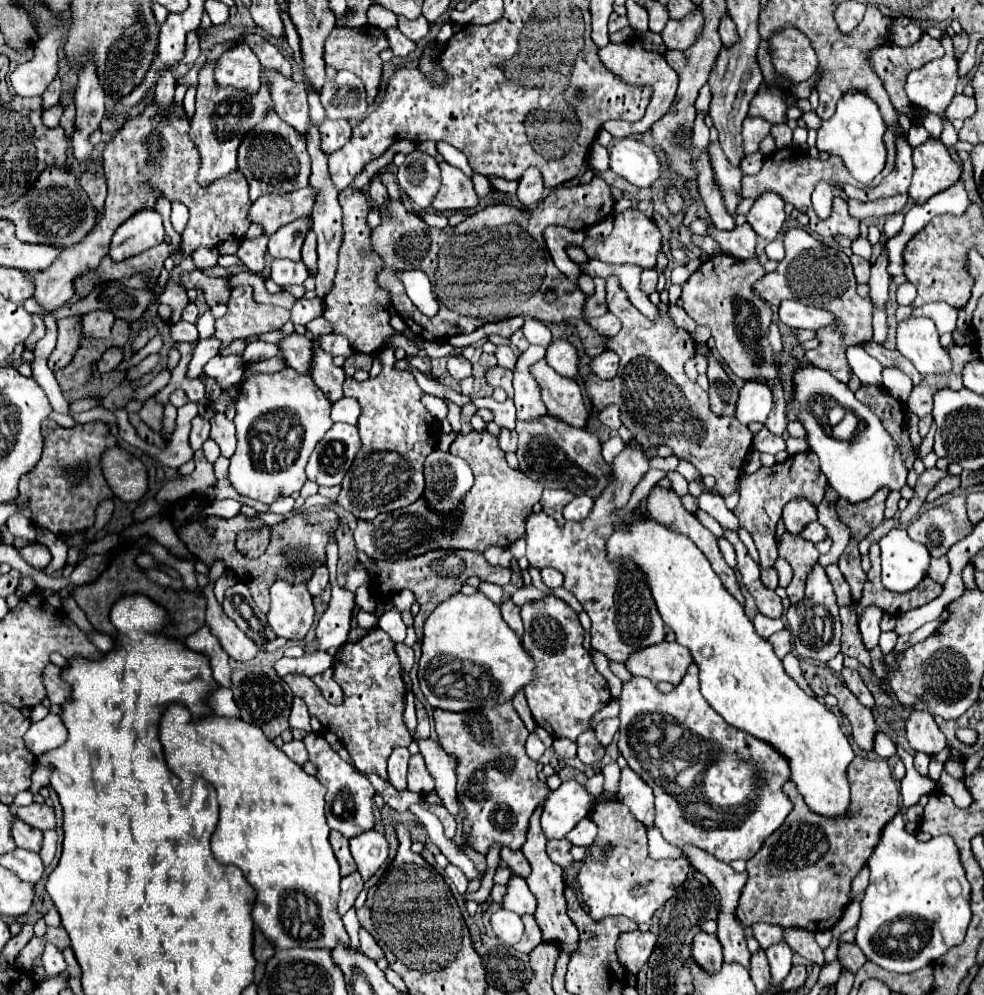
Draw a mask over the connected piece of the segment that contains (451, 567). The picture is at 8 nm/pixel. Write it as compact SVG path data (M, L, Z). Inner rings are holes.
M432 550L422 556L404 558L404 560L378 560L378 566L380 566L380 572L370 580L370 586L376 592L376 596L390 598L392 594L404 588L414 592L416 602L420 604L420 612L414 618L414 630L418 634L418 640L422 640L422 624L428 618L428 614L446 598L458 594L466 578L476 576L480 580L504 586L510 582L510 576L512 576L510 568L492 566L486 562L482 552L470 552L470 550Z

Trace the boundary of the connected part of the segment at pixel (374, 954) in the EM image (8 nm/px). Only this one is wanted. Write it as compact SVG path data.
M360 928L360 948L362 948L362 952L364 952L368 958L372 958L372 960L378 960L378 958L384 956L384 952L382 952L380 946L376 944L376 940L374 940L364 928Z

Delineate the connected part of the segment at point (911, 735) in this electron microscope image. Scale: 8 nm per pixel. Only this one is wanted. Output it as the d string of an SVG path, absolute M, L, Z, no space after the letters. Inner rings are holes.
M910 712L910 718L906 722L906 734L912 750L922 750L933 756L944 750L946 736L934 722L934 718L926 712Z

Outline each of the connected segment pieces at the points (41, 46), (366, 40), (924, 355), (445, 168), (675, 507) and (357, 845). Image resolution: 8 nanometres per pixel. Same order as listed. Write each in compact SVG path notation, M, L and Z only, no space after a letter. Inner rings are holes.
M54 28L34 46L34 58L20 64L12 74L10 82L18 96L42 96L48 84L58 76L58 48L62 28Z
M366 24L362 28L334 28L324 42L324 60L328 66L332 66L336 70L354 72L364 82L368 104L374 104L374 98L376 98L378 86L380 86L380 76L382 76L382 60L378 54L386 48L388 48L386 34L376 26Z
M910 316L896 328L898 352L912 360L920 374L950 372L950 356L938 342L938 330L930 318Z
M440 162L440 170L442 170L442 186L432 202L432 208L440 212L476 208L478 194L474 192L472 180L460 168L454 168L446 162Z
M654 486L652 488L652 492L650 492L650 496L648 496L648 500L646 500L646 508L648 508L648 512L650 512L650 516L656 520L656 522L662 522L664 526L668 526L670 530L674 530L674 532L680 532L680 534L684 534L684 536L688 536L702 552L704 552L704 556L710 560L710 564L712 564L712 568L714 568L714 572L720 576L720 580L722 580L722 584L724 584L724 588L744 606L744 596L742 596L742 592L740 592L740 586L738 586L738 582L736 582L736 574L734 574L734 570L726 564L726 560L724 560L724 556L720 554L720 548L718 548L718 540L716 540L716 536L710 532L710 530L706 530L698 520L696 520L696 516L694 514L690 514L684 506L682 506L682 502L680 502L680 498L676 496L676 492L672 492L672 490L666 490L666 488L658 488L658 486Z
M376 830L350 838L350 850L352 850L352 856L358 864L358 872L364 882L372 878L388 858L388 842L384 834Z

